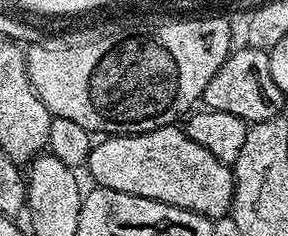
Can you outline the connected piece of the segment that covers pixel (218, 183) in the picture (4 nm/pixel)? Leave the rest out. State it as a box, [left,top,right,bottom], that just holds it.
[85,124,235,220]

